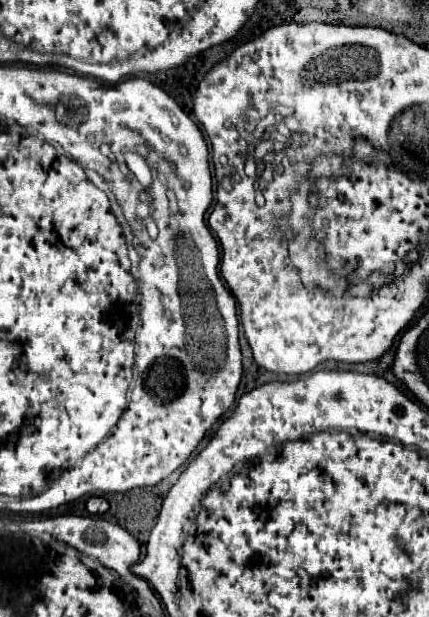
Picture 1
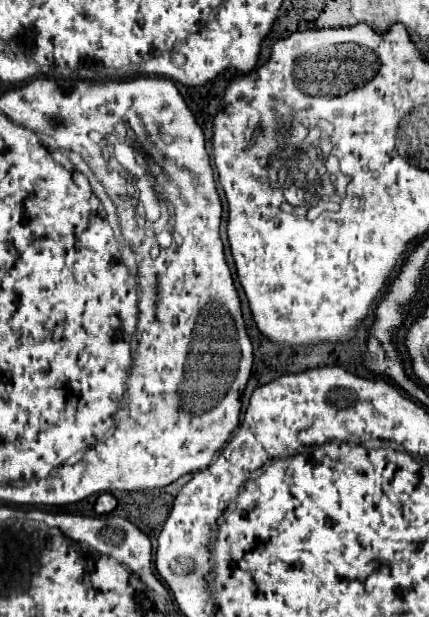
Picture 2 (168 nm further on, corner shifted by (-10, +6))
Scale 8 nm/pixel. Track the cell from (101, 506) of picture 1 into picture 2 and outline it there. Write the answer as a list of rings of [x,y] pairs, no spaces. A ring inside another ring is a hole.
[[[112,494],[98,496],[98,500],[96,500],[96,504],[94,504],[96,514],[110,514],[114,508],[116,508],[116,498],[114,498]]]

